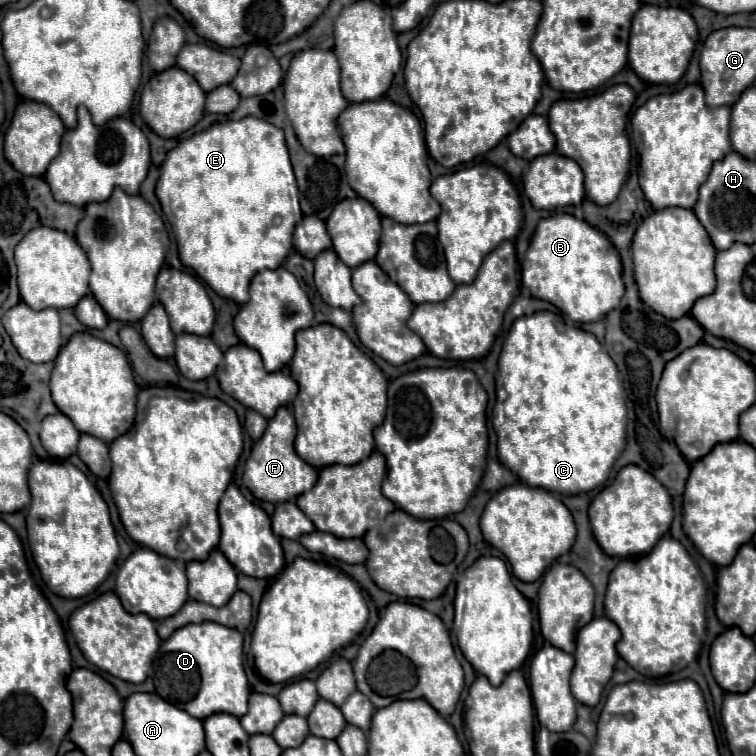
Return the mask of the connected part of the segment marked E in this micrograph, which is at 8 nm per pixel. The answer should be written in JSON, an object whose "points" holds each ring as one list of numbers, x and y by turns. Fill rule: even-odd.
{"points":[[248,115,248,117,238,119,238,121,214,123,212,127,208,127,208,129,192,135,190,139,184,139,182,143,178,143,166,155,166,161,160,167,160,179,156,183,156,197,158,197,160,205,162,205,162,211,164,211,166,219,172,225,174,235,176,235,178,255,180,255,182,265,190,267,195,275,198,275,204,283,210,285,220,297,226,297,226,299,232,299,232,301,238,301,238,303,246,303,250,279,258,271,262,271,262,269,278,269,284,263,284,259,292,251,292,233,294,233,294,227,302,221,300,192,296,179,294,179,294,171,292,171,292,163,290,163,290,157,288,157,288,149,286,149,286,143,284,143,284,131,278,129,278,127,274,127,274,125,270,125,264,119,254,117,254,115]]}

